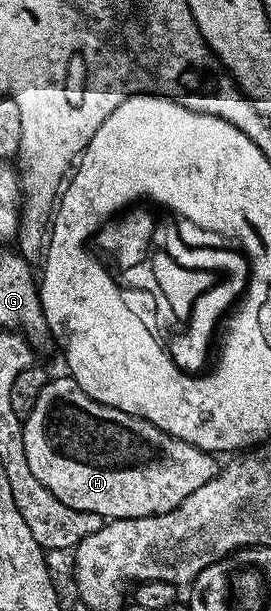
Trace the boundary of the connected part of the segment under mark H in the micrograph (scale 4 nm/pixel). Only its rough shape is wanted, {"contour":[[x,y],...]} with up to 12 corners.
{"contour":[[51,377],[32,476],[103,520],[175,510],[219,459]]}

